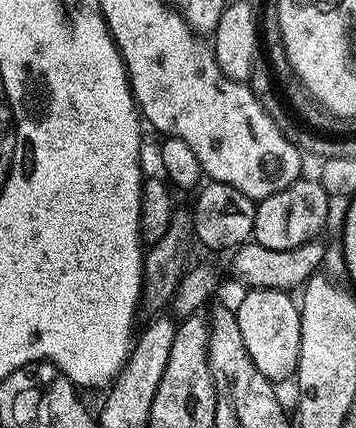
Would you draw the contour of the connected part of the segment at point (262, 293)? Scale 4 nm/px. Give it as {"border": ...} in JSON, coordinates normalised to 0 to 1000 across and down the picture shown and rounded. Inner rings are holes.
{"border":[[[708,673],[674,701],[674,713],[660,713],[663,750],[669,771],[680,771],[680,790],[691,797],[691,818],[702,836],[713,836],[713,855],[736,864],[750,888],[784,893],[829,871],[837,855],[837,827],[848,808],[848,762],[843,759],[843,722],[834,703],[820,701],[806,680],[781,673]]]}

